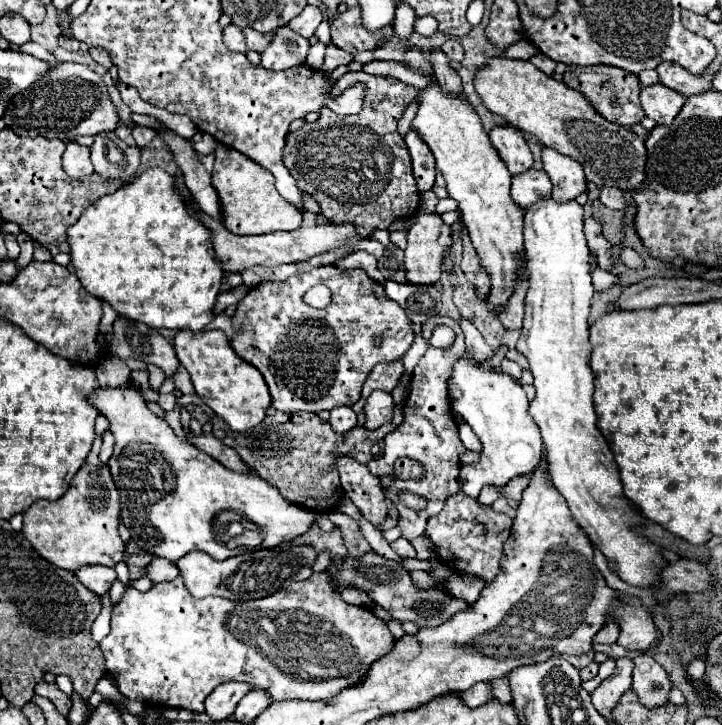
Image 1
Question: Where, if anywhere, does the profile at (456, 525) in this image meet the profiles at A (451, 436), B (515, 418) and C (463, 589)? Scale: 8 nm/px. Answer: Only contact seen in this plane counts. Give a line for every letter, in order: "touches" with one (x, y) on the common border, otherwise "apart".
A: touches (439, 511)
B: touches (467, 495)
C: touches (471, 575)

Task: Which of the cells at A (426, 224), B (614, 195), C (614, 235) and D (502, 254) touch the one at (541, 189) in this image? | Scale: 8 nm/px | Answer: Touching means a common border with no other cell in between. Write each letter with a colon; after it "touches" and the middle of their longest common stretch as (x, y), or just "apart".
A: apart
B: apart
C: apart
D: touches (511, 197)

